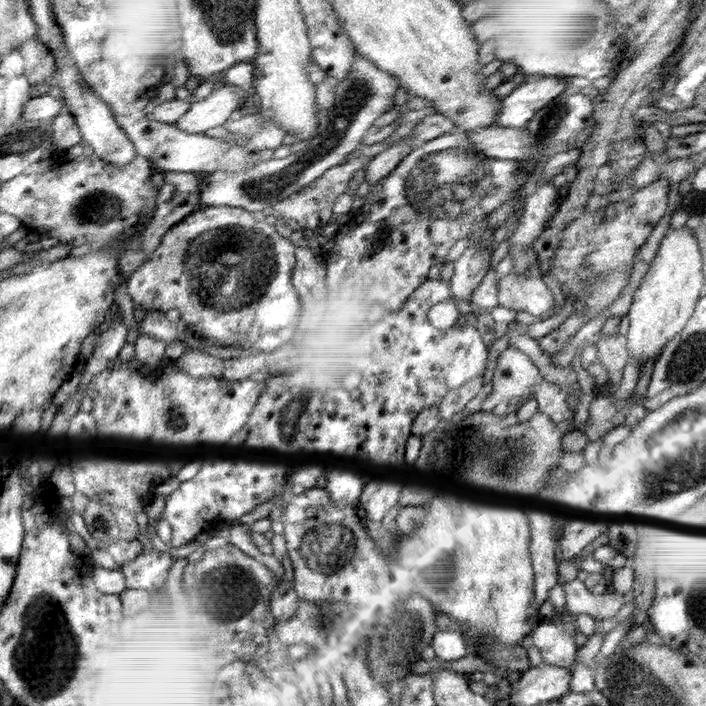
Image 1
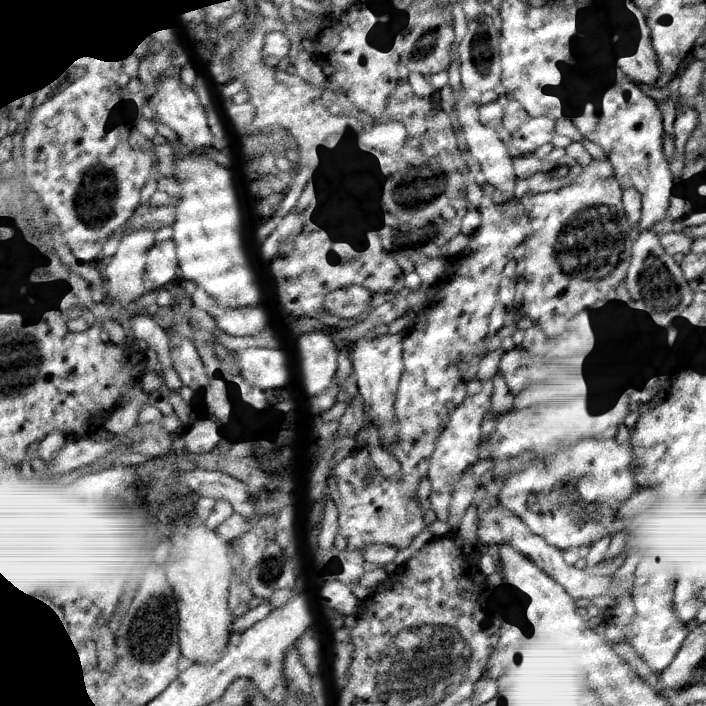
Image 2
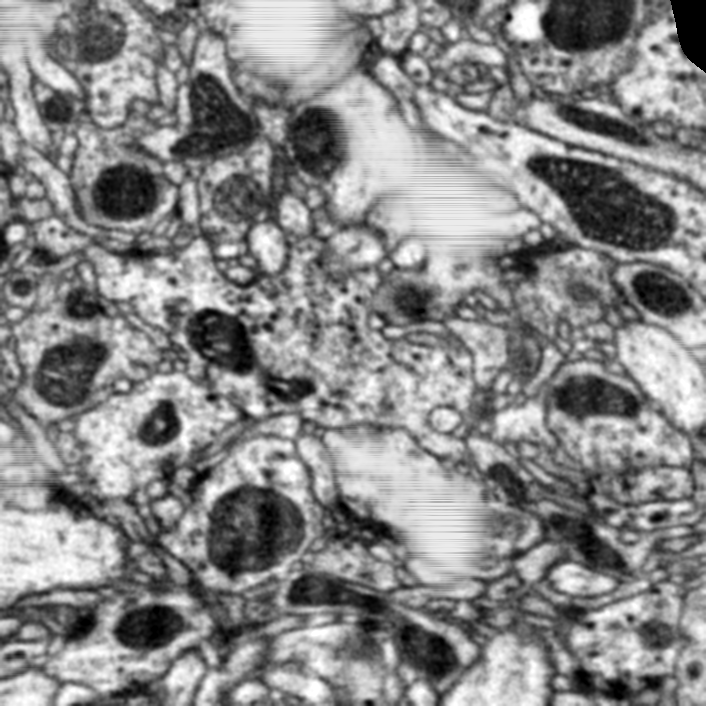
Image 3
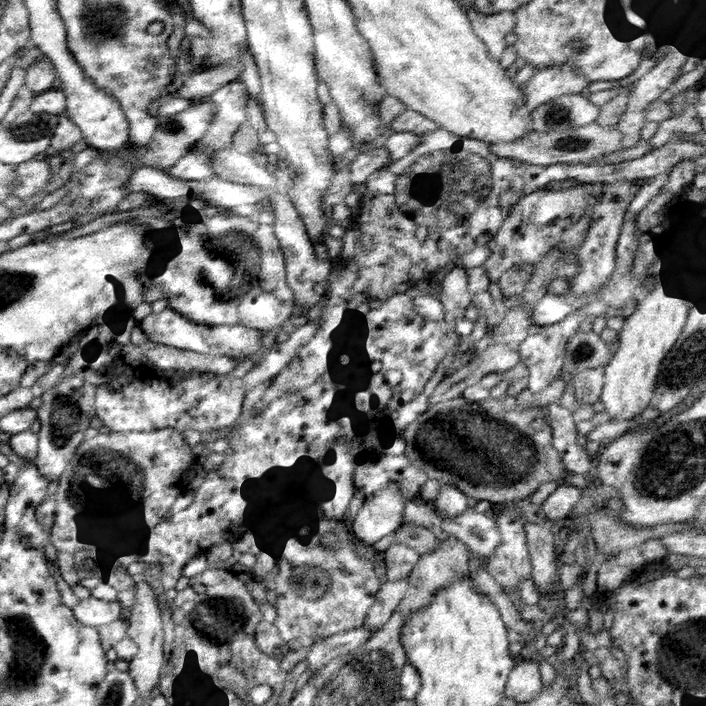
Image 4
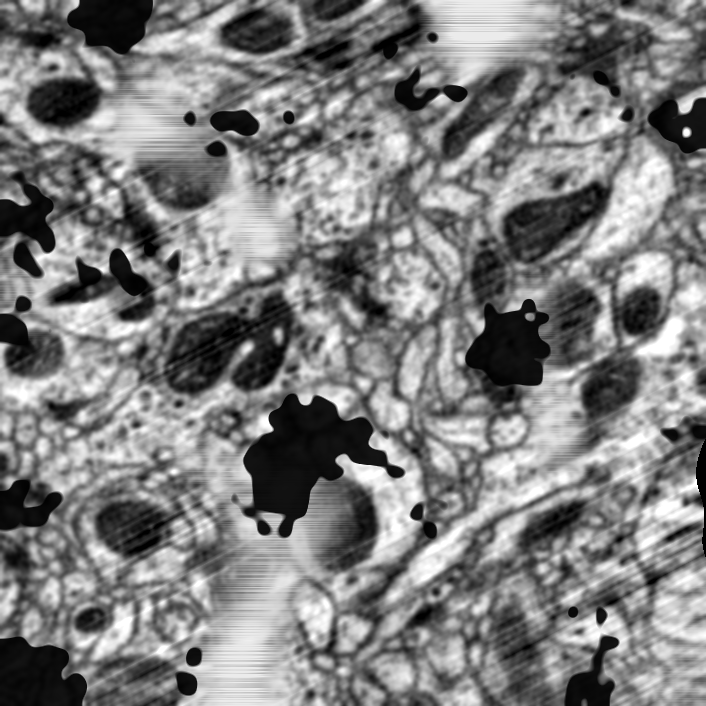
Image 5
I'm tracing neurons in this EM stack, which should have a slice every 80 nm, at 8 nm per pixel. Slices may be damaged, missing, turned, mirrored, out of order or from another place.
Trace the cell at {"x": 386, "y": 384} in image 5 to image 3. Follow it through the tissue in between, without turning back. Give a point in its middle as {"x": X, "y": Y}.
{"x": 392, "y": 216}

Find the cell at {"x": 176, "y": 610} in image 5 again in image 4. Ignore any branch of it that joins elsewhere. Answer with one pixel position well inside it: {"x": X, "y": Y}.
{"x": 217, "y": 628}

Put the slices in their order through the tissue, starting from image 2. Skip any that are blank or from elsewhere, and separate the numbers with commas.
2, 4, 1, 3, 5

